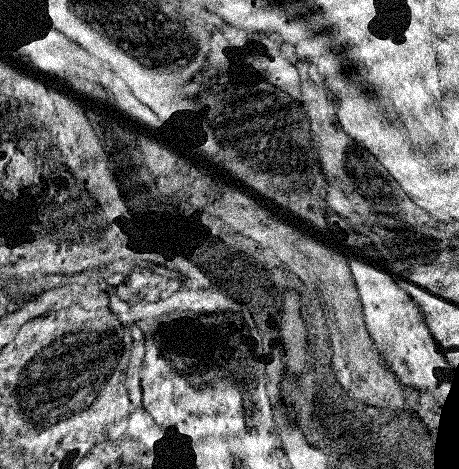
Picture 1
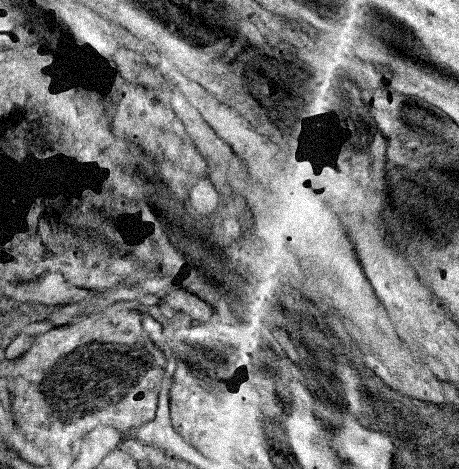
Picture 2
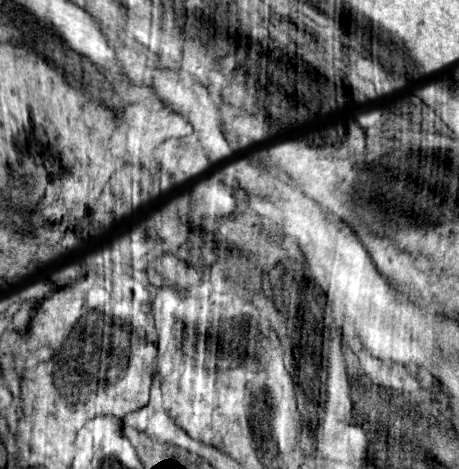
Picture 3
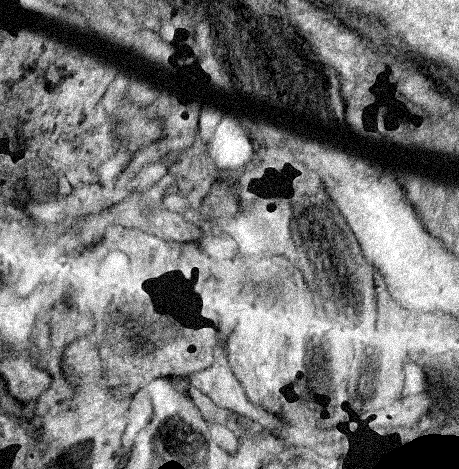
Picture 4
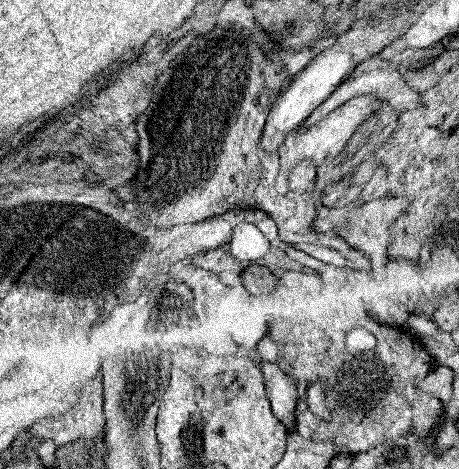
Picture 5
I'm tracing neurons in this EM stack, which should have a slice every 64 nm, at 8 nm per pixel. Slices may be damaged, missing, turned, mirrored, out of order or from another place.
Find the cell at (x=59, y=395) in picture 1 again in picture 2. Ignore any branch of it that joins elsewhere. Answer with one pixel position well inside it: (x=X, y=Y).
(x=82, y=375)

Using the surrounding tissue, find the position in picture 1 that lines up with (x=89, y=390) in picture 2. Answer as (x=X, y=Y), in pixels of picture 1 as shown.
(x=63, y=391)

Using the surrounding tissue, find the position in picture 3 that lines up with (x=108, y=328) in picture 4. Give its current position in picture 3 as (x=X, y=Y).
(x=63, y=359)

